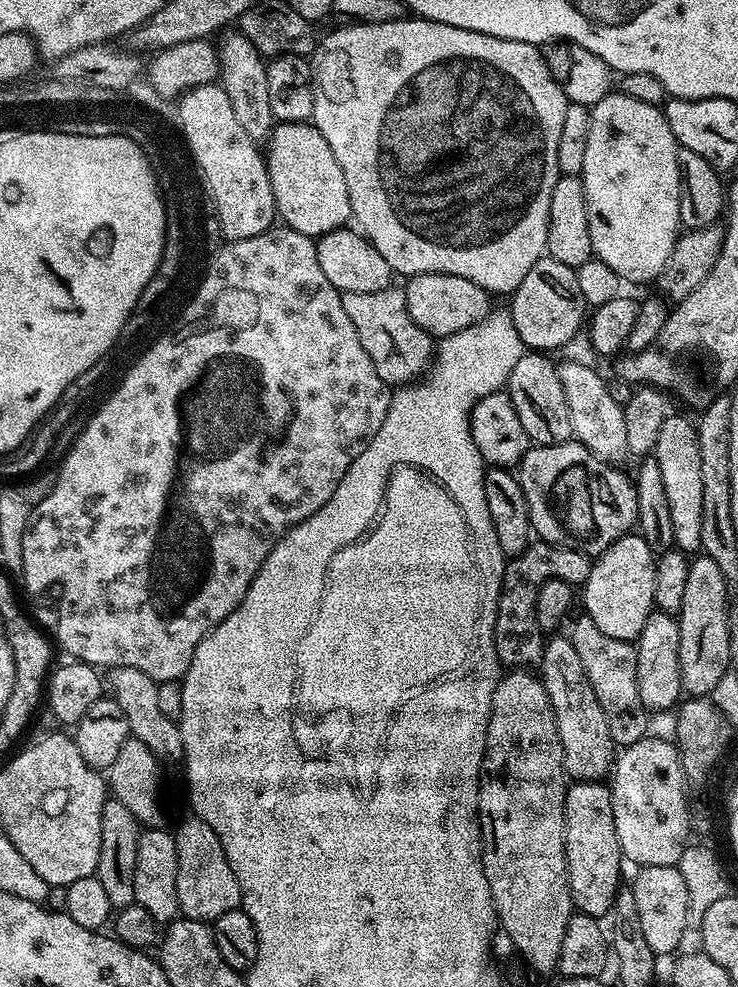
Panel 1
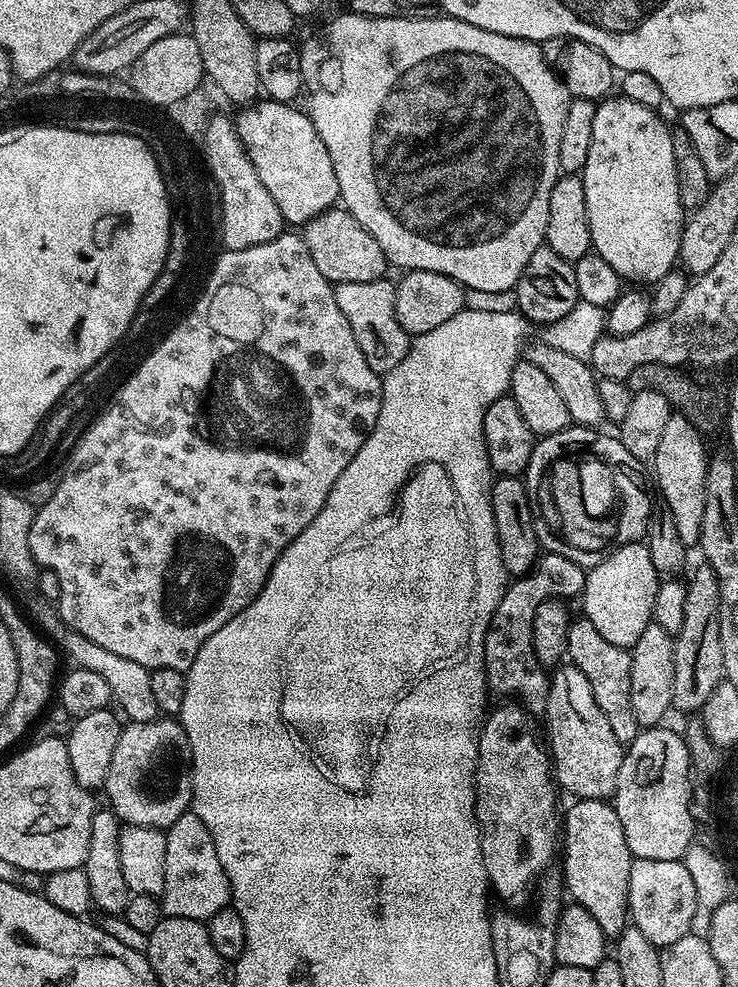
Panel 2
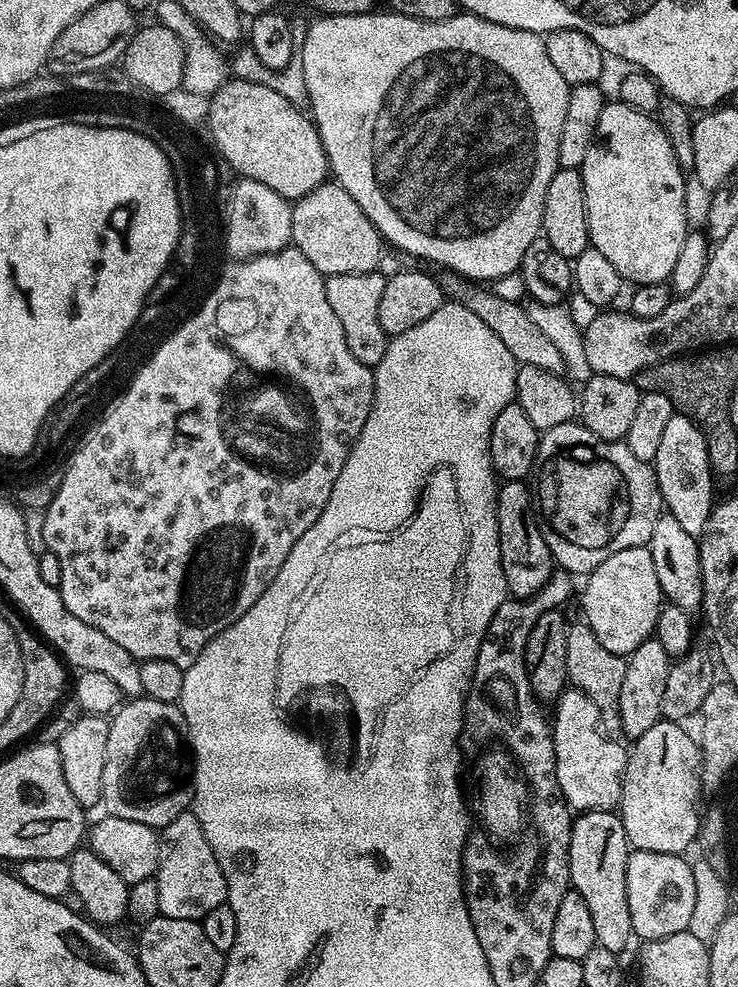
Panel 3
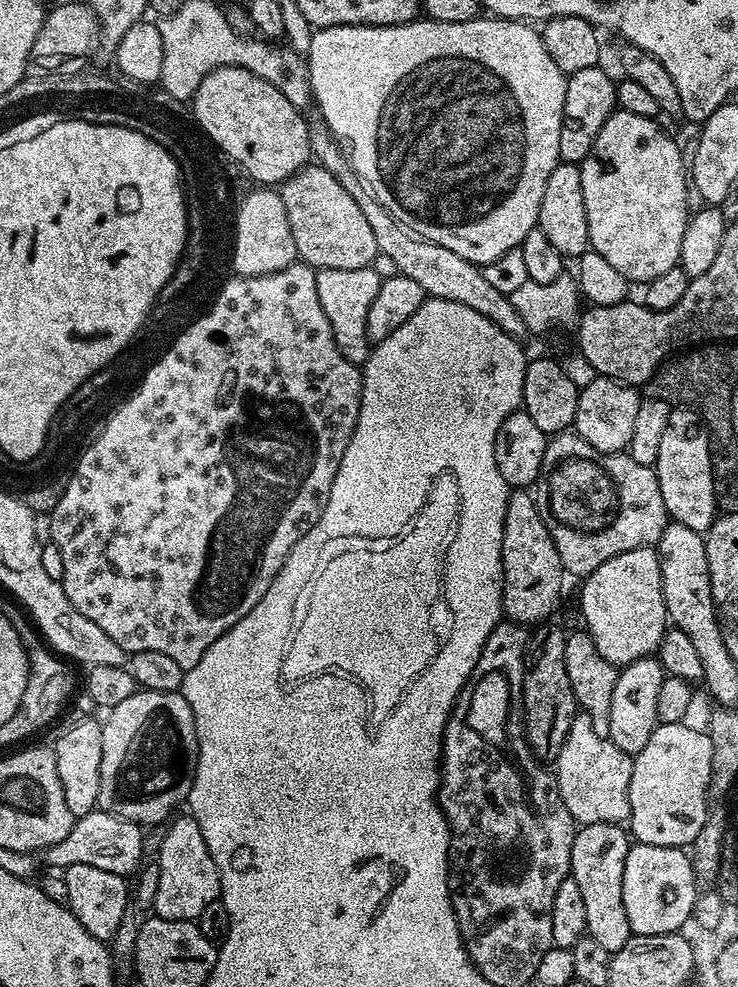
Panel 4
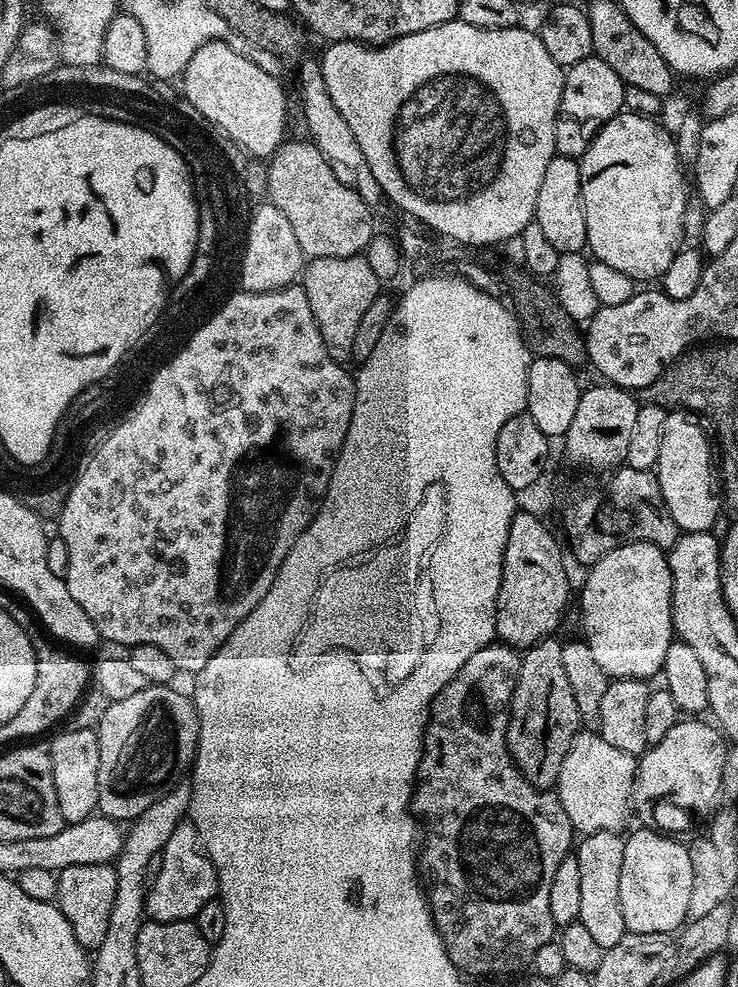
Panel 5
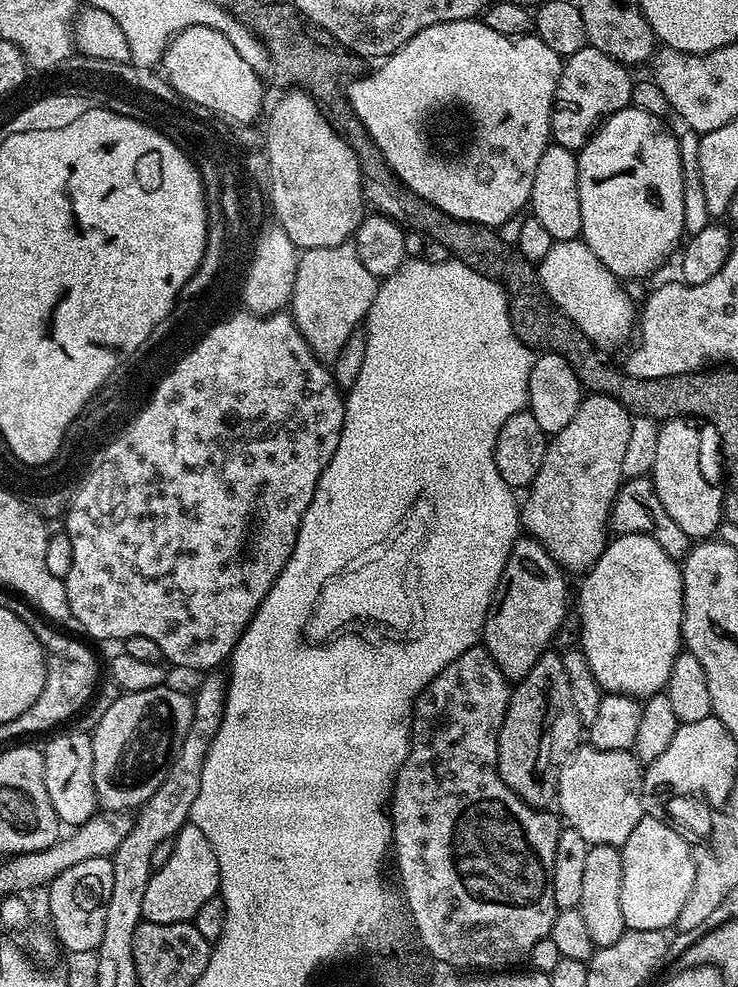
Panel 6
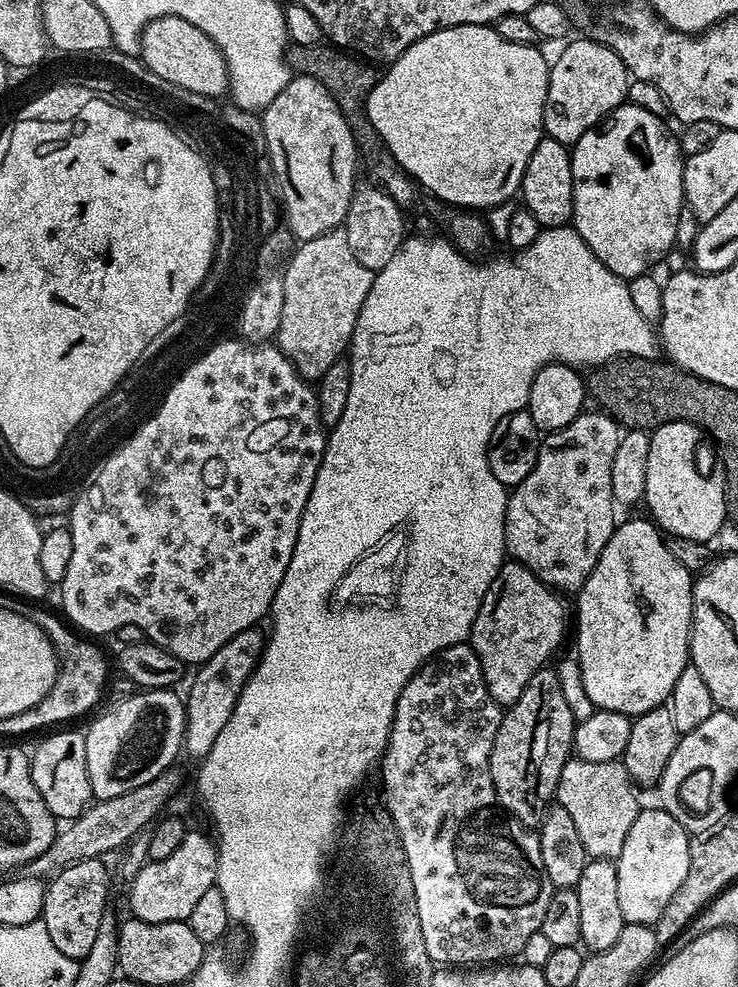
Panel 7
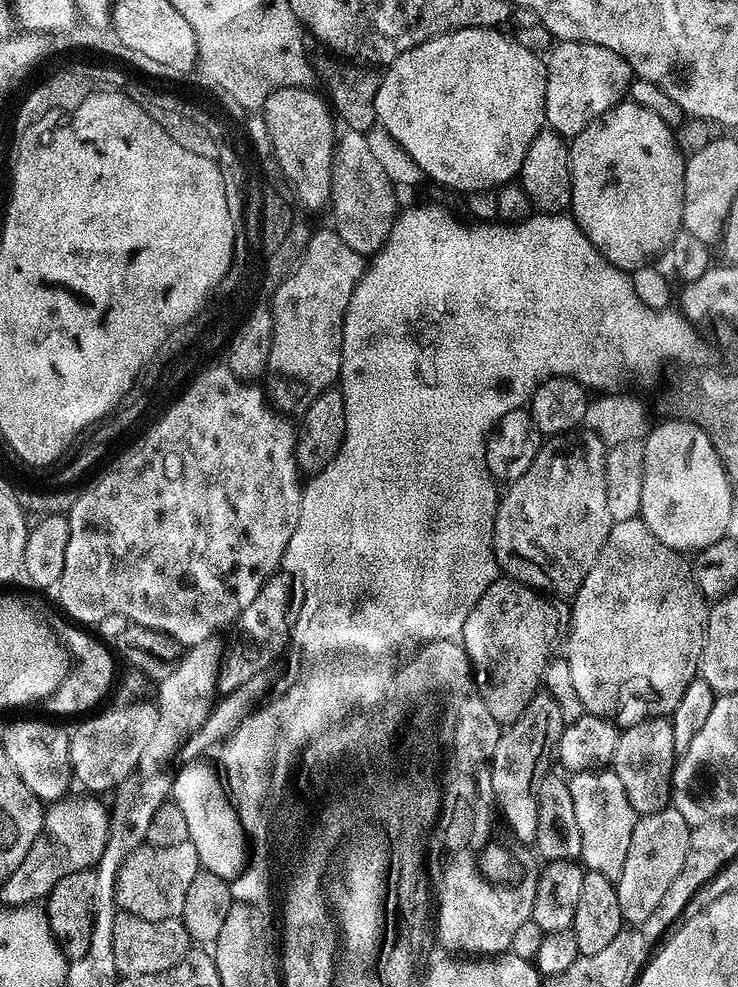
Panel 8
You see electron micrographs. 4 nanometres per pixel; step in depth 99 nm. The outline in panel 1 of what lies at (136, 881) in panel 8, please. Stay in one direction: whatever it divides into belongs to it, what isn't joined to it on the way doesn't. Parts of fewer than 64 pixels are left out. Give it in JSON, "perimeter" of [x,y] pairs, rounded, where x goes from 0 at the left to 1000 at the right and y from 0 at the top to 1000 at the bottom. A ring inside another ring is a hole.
{"perimeter":[[[256,829],[236,839],[238,860],[241,861],[241,918],[244,928],[251,932],[275,932],[286,934],[312,922],[327,919],[322,890],[317,890],[317,881],[312,881],[312,873],[306,873],[306,865],[301,861],[301,853],[295,853],[295,845],[279,837],[279,833]]]}

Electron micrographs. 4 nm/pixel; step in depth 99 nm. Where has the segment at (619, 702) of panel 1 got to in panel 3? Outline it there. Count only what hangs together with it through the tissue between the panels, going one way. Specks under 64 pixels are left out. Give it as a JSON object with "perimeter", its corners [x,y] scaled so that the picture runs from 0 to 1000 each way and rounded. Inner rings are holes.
{"perimeter":[[[795,630],[771,631],[767,642],[767,679],[770,691],[776,697],[789,698],[810,715],[813,726],[818,733],[818,741],[828,750],[840,750],[846,746],[846,737],[840,726],[839,708],[843,707],[843,691],[848,687],[850,668],[837,663],[827,663],[816,650],[810,650],[805,638],[799,638]]]}

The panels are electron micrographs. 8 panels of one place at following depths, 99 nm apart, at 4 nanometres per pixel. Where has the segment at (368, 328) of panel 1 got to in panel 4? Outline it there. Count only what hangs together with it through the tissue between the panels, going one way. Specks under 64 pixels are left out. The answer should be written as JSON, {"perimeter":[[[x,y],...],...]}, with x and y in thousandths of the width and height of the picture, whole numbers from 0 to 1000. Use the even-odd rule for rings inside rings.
{"perimeter":[[[503,270],[466,274],[435,272],[428,277],[428,285],[431,306],[436,306],[442,322],[447,322],[447,334],[453,334],[453,347],[458,347],[463,363],[480,370],[492,371],[501,356],[501,345],[496,338],[496,318],[501,318],[501,306],[507,306],[507,298],[512,298],[515,280]]]}

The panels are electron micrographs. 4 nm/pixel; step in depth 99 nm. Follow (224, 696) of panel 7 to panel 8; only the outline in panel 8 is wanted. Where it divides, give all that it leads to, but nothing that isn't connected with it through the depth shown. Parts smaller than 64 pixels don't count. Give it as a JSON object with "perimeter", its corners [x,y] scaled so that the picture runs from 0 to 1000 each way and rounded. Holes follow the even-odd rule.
{"perimeter":[[[375,582],[358,592],[350,606],[325,621],[320,640],[320,649],[313,649],[306,664],[302,666],[302,676],[298,678],[297,700],[313,703],[327,697],[333,691],[352,687],[352,684],[378,667],[385,656],[392,656],[396,643],[390,611],[396,608],[396,596],[390,593],[392,585]]]}

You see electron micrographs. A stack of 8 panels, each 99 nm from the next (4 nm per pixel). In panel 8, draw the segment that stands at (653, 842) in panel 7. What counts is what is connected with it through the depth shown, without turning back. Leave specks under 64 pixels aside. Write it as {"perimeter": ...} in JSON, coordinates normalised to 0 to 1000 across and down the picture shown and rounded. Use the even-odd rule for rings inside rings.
{"perimeter":[[[901,817],[893,823],[869,826],[859,837],[859,845],[854,845],[848,877],[843,877],[843,886],[832,893],[847,937],[870,937],[890,920],[896,909],[901,908],[908,894],[924,881],[935,853],[935,834],[919,820],[911,818]]]}

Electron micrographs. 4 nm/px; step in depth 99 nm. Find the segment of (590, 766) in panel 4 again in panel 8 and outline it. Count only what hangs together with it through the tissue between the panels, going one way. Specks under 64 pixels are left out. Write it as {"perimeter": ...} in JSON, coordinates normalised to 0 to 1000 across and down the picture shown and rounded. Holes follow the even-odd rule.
{"perimeter":[[[783,782],[771,785],[768,791],[772,796],[772,810],[778,813],[778,829],[783,832],[783,845],[789,853],[785,870],[795,882],[816,886],[832,894],[843,886],[843,877],[848,877],[854,845],[859,845],[864,824],[854,817],[835,782]]]}

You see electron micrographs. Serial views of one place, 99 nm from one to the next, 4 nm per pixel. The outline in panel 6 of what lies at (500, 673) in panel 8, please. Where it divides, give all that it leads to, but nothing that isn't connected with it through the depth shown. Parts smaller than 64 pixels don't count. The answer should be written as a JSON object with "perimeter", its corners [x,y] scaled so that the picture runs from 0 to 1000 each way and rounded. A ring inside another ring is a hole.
{"perimeter":[[[706,542],[696,549],[691,557],[691,565],[686,565],[686,573],[680,578],[680,586],[672,595],[672,601],[667,607],[664,618],[659,622],[656,642],[653,645],[654,656],[660,657],[680,683],[690,690],[703,691],[713,683],[718,683],[718,675],[729,671],[734,662],[744,660],[748,647],[764,628],[764,619],[770,616],[770,592],[764,589],[766,576],[753,570],[745,560],[720,543]]]}

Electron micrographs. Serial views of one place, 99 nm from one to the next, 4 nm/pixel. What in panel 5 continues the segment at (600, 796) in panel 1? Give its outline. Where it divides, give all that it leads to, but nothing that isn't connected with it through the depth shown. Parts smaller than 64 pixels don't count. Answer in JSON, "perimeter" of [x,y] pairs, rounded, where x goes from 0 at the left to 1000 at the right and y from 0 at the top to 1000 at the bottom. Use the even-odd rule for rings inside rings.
{"perimeter":[[[799,843],[787,851],[791,852],[787,855],[785,852],[778,863],[789,889],[789,915],[783,935],[794,938],[794,943],[805,949],[810,958],[818,961],[837,958],[848,943],[843,930],[843,910],[837,910],[847,848],[837,843]]]}

